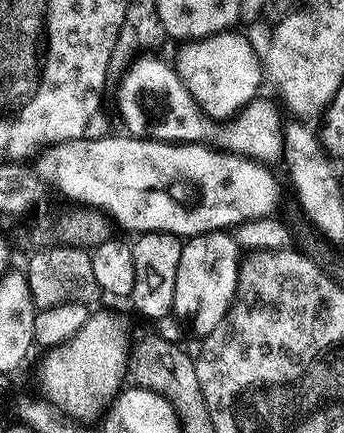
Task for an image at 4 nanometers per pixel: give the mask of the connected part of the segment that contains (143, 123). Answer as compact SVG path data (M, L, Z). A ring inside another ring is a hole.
M141 56L132 61L127 68L127 75L119 86L119 112L123 116L124 124L127 125L128 135L148 134L160 142L176 144L199 142L204 137L204 115L193 100L191 91L187 90L180 80L174 65L167 63L166 66L159 56ZM155 106L163 109L160 118L151 118Z

